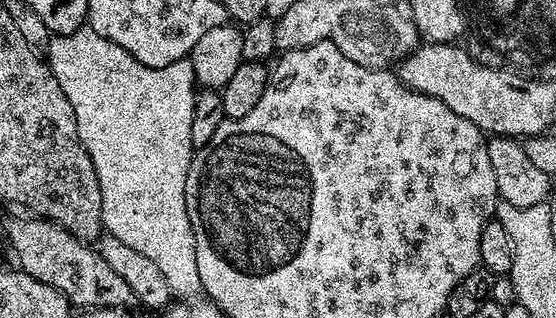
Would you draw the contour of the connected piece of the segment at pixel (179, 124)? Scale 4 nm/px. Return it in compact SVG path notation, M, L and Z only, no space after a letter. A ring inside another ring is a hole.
M90 27L79 29L77 33L70 35L53 36L46 46L46 60L52 74L58 79L58 85L62 87L66 99L70 101L70 107L74 107L74 119L78 127L80 144L90 155L90 159L94 163L94 171L98 175L98 187L102 191L102 219L100 223L103 232L107 236L126 243L127 246L144 255L146 259L150 259L158 267L158 270L162 271L162 276L169 284L169 291L173 298L195 298L201 292L200 280L198 279L198 255L194 243L194 231L190 227L190 215L186 211L186 175L190 171L194 152L194 146L190 139L190 123L194 119L194 103L198 92L191 60L175 61L166 67L146 67L142 63L138 63L138 59L134 59L134 55L130 55L125 49L118 47L118 43L98 35Z

